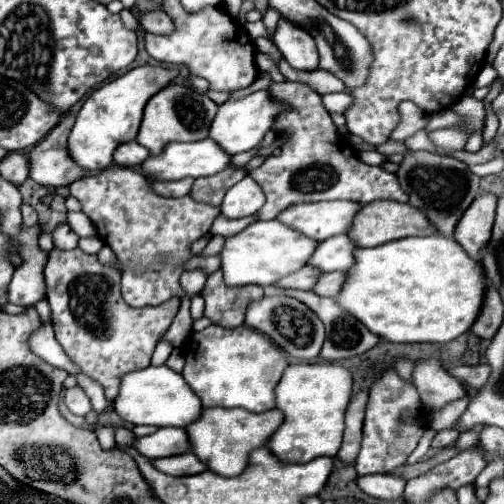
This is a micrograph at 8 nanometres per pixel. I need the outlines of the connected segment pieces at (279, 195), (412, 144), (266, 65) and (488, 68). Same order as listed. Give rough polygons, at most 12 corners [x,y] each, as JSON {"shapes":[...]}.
{"shapes":[[[271,83],[291,139],[249,173],[285,207],[343,199],[407,203],[395,173],[363,163],[319,93]],[[417,131],[407,139],[407,147],[429,151],[427,131]],[[255,54],[260,72],[268,71],[272,81],[285,81],[267,54]],[[491,63],[477,73],[474,88],[489,87],[497,77]]]}

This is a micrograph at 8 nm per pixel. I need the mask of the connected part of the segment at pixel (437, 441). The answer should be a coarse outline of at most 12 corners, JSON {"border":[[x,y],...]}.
{"border":[[455,429],[439,431],[431,443],[435,449],[451,447],[459,437]]}

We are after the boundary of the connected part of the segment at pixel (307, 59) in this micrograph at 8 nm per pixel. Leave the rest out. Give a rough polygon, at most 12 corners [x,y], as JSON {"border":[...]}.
{"border":[[279,21],[275,45],[297,71],[317,71],[319,51],[303,29]]}

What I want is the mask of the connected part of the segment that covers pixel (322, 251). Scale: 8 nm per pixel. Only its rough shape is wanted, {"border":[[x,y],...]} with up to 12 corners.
{"border":[[347,235],[321,243],[307,265],[327,271],[347,271],[355,245]]}

